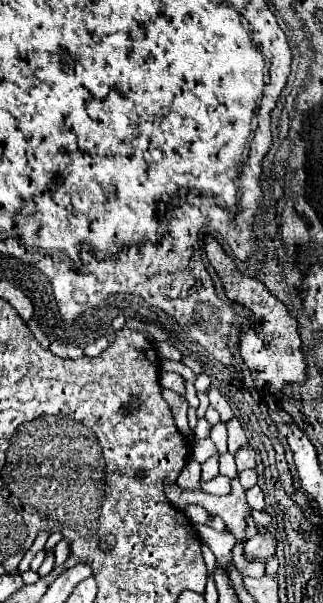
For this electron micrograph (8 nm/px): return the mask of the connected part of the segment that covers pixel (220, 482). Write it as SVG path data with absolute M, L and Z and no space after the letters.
M218 475L218 477L214 477L212 481L202 481L200 487L202 487L206 493L222 495L222 493L228 493L228 491L230 491L230 479Z

